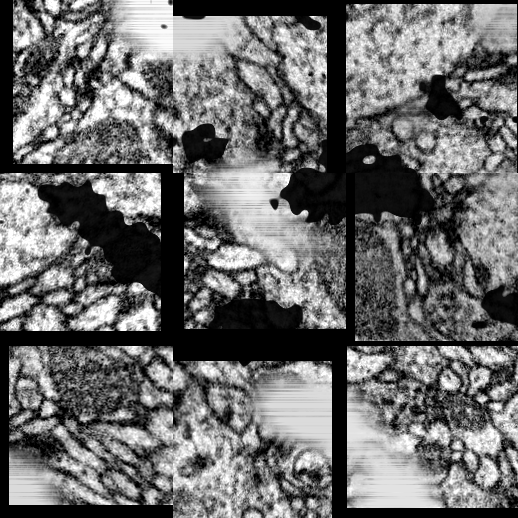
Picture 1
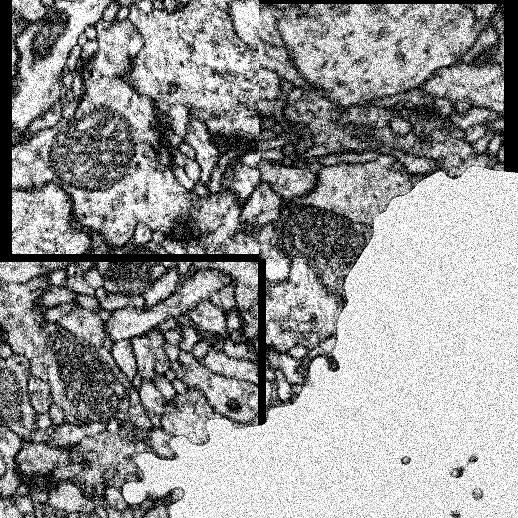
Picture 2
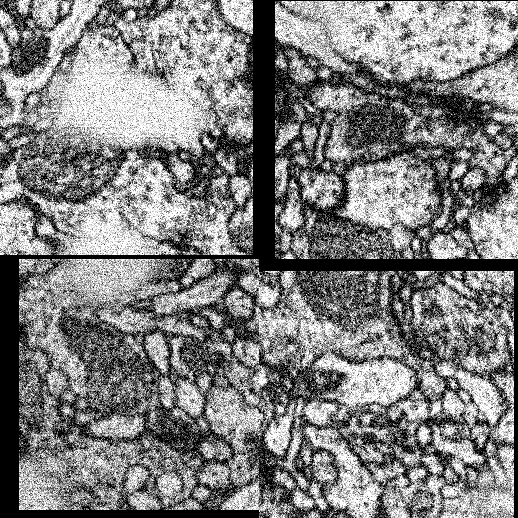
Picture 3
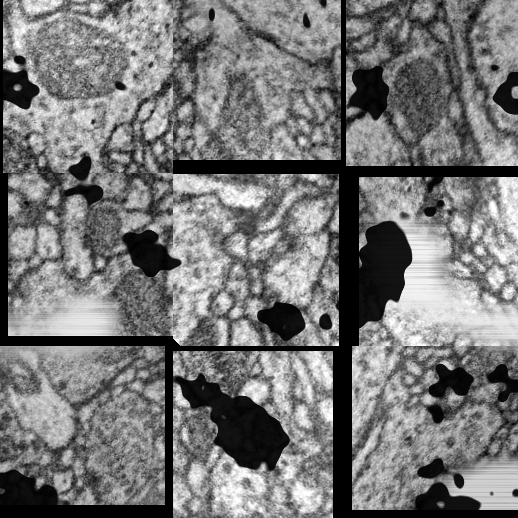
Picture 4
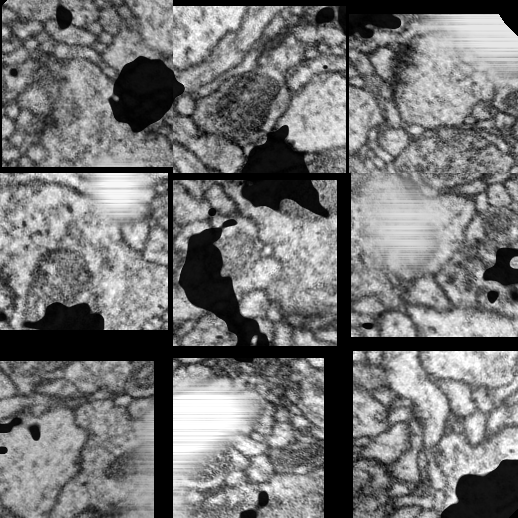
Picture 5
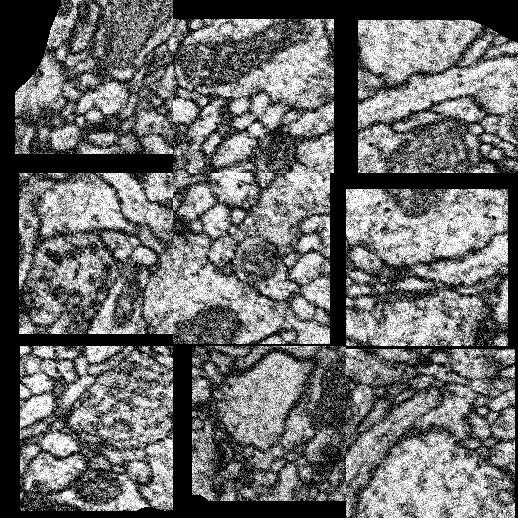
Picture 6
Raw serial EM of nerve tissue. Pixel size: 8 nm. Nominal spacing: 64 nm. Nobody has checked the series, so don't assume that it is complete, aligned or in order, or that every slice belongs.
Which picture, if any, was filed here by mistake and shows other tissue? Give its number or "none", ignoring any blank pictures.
none

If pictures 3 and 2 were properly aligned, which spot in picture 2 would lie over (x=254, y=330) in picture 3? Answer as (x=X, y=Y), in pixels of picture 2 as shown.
(x=227, y=343)

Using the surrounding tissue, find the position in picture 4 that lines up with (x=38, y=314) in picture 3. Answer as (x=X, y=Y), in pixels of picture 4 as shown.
(x=230, y=61)

